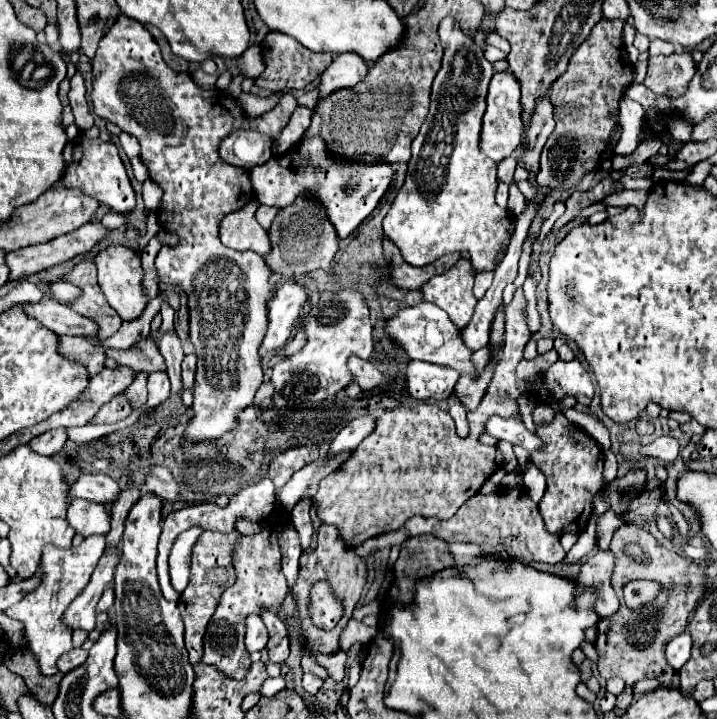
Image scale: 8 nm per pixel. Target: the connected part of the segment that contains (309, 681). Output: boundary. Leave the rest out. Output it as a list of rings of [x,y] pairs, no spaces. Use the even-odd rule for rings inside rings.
[[[304,675],[302,677],[302,687],[304,687],[304,691],[308,691],[308,693],[318,693],[320,689],[322,689],[322,685],[324,685],[324,679],[320,679],[320,677],[316,677],[316,675]]]

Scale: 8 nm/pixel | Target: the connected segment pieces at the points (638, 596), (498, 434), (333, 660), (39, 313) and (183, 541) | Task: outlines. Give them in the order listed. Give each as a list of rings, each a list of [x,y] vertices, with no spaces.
[[[630,581],[624,587],[624,599],[630,609],[638,609],[644,603],[652,601],[661,591],[661,586],[654,581]]]
[[[498,415],[490,417],[488,423],[486,423],[486,433],[490,433],[490,435],[496,437],[496,439],[510,441],[512,445],[520,445],[520,447],[524,447],[528,453],[532,453],[532,451],[542,451],[542,449],[544,449],[542,439],[540,439],[536,433],[528,431],[528,429],[524,427],[524,423],[512,419],[512,417],[510,417],[510,419],[502,419],[502,417],[498,417]]]
[[[338,651],[338,655],[312,655],[322,667],[326,667],[328,669],[328,673],[330,673],[330,677],[336,681],[336,683],[342,683],[342,679],[344,679],[344,675],[346,675],[346,669],[344,669],[344,665],[346,665],[346,653],[342,653],[342,651]]]
[[[44,299],[42,303],[24,303],[22,305],[28,315],[34,319],[40,319],[42,325],[52,329],[56,335],[74,335],[74,337],[98,337],[100,327],[92,321],[82,317],[80,313],[72,311],[66,305],[52,303],[50,299]]]
[[[190,527],[184,533],[178,535],[172,553],[170,553],[170,577],[172,577],[172,587],[176,589],[176,593],[182,593],[188,585],[188,577],[190,577],[190,553],[192,547],[196,543],[196,539],[200,537],[202,527]]]

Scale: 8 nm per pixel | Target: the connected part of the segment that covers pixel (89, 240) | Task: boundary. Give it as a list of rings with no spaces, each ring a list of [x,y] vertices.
[[[86,223],[80,229],[60,235],[48,243],[42,245],[30,245],[18,251],[12,251],[6,255],[6,263],[10,267],[10,279],[22,281],[26,275],[38,273],[46,267],[54,267],[58,263],[64,263],[72,257],[84,255],[94,249],[110,229],[106,229],[102,223]]]

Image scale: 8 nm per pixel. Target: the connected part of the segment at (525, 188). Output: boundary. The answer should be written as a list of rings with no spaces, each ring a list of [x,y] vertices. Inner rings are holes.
[[[527,180],[520,181],[520,183],[516,183],[518,185],[518,189],[520,189],[521,193],[525,196],[527,200],[535,201],[539,206],[544,202],[544,195],[539,192],[538,188],[532,188],[529,186]]]

